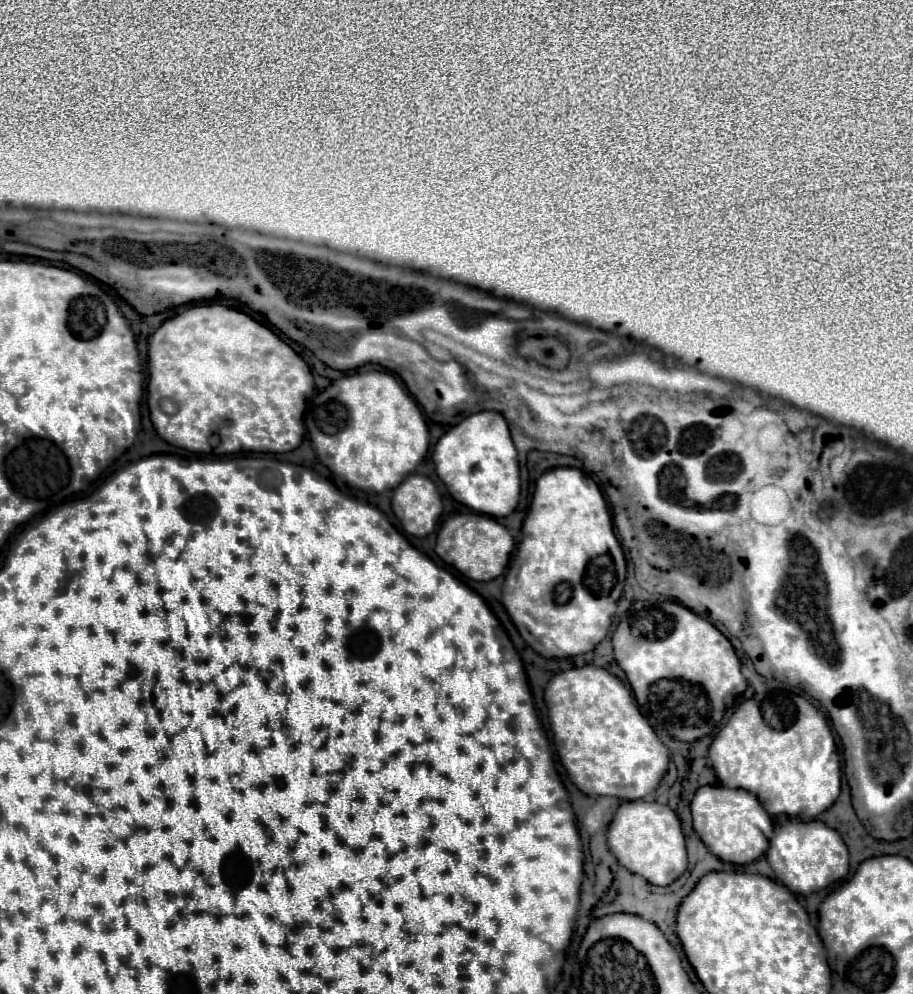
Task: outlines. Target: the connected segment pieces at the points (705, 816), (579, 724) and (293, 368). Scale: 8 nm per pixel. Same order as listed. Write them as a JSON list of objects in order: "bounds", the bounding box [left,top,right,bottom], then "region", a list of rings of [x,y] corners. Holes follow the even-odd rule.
[{"bounds":[691,786,774,864],"region":[[[703,786],[695,792],[695,798],[691,802],[691,814],[693,814],[693,828],[699,834],[699,838],[705,842],[711,854],[721,858],[723,862],[751,864],[753,860],[763,856],[769,848],[769,839],[774,831],[773,820],[757,802],[757,798],[745,790]]]},{"bounds":[545,666,669,800],"region":[[[599,666],[571,668],[549,680],[545,702],[559,760],[585,794],[639,800],[657,790],[667,772],[669,752],[617,676]]]},{"bounds":[147,304,314,456],"region":[[[205,304],[205,306],[193,306],[181,314],[177,314],[175,318],[167,320],[165,324],[161,324],[161,328],[149,338],[149,384],[147,384],[147,392],[149,392],[149,410],[151,410],[151,422],[157,430],[157,434],[169,442],[171,446],[177,448],[185,448],[189,452],[197,452],[197,454],[215,454],[215,456],[223,456],[223,454],[235,454],[235,452],[291,452],[301,444],[306,428],[304,424],[304,414],[311,403],[314,391],[313,376],[309,366],[303,362],[303,358],[299,354],[295,354],[295,350],[291,346],[287,346],[275,332],[271,332],[269,328],[261,326],[259,322],[255,322],[251,316],[233,310],[229,306],[223,304]],[[161,398],[169,398],[177,404],[177,412],[175,414],[165,414],[159,406]]]}]

